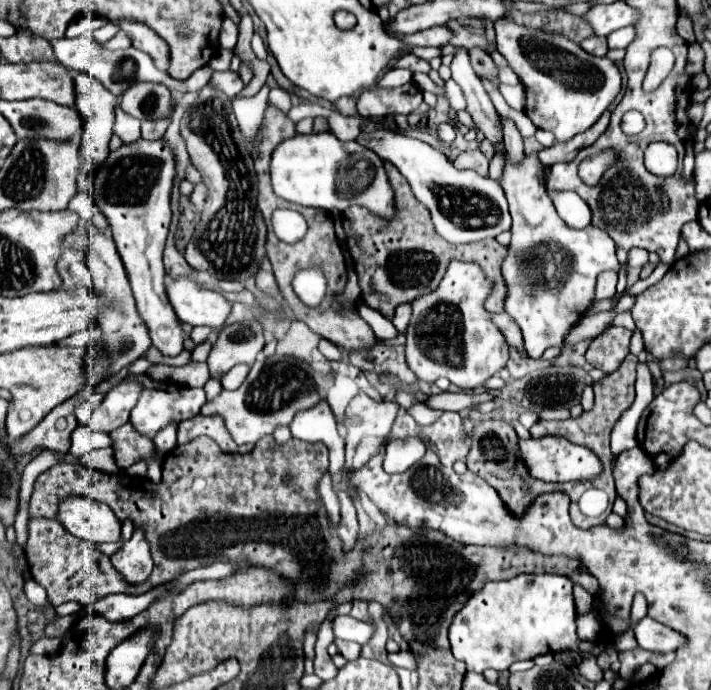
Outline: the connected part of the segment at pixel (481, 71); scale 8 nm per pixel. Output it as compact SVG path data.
M473 46L467 50L469 52L469 58L471 58L471 66L475 70L477 76L483 76L487 78L491 84L499 86L499 78L497 78L497 64L493 62L491 54L485 50L485 48L479 48L479 46Z

